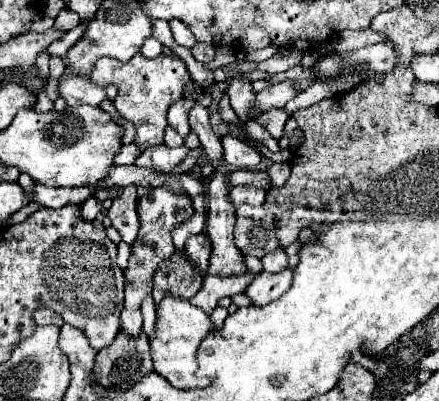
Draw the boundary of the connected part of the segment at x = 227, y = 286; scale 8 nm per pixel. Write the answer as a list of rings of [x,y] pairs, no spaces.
[[[248,271],[246,275],[242,275],[242,277],[232,277],[232,279],[206,275],[202,289],[190,299],[190,303],[196,305],[196,307],[200,307],[204,313],[210,315],[210,313],[216,309],[216,305],[218,305],[218,301],[220,301],[222,297],[232,297],[232,295],[236,295],[236,293],[244,293],[246,287],[250,285],[250,281],[252,281],[254,277],[256,277],[256,275],[250,273],[250,271]]]

